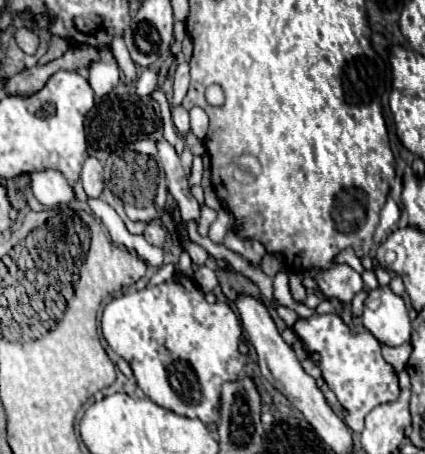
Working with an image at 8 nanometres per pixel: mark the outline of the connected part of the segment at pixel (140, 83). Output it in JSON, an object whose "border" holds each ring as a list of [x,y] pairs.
{"border":[[[148,69],[136,81],[136,94],[140,97],[150,95],[157,86],[157,73]]]}

